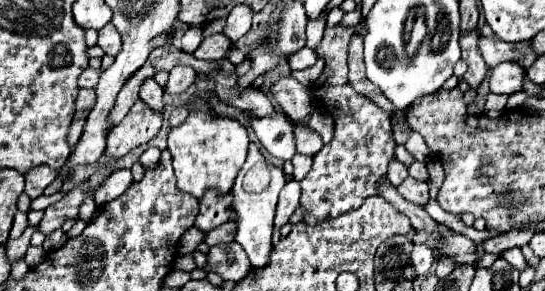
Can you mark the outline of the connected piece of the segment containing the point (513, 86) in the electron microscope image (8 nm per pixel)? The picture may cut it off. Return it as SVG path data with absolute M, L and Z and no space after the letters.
M499 64L491 70L489 76L489 86L491 92L495 94L513 94L519 92L523 88L523 70L519 68L519 64Z

